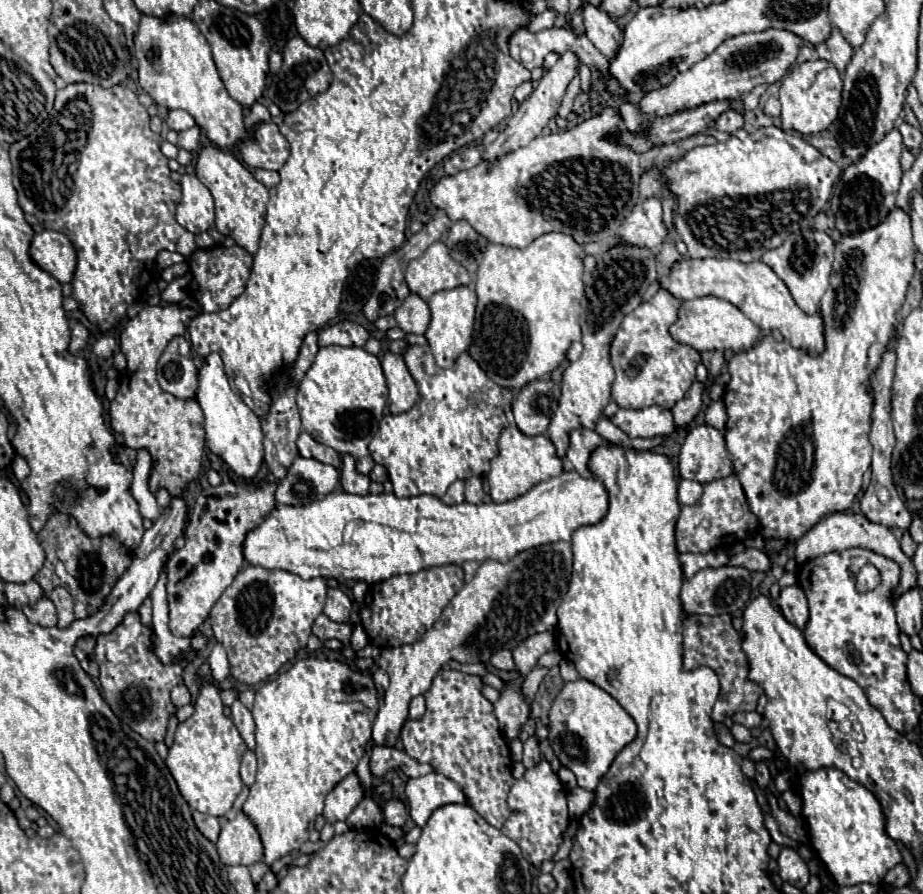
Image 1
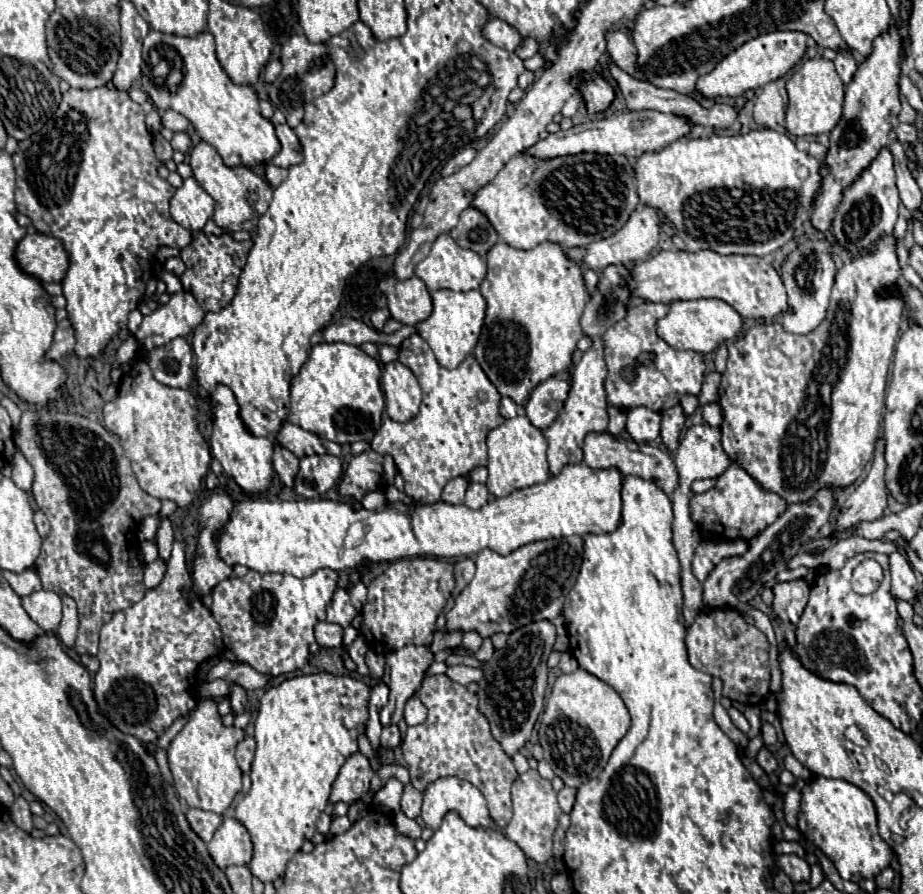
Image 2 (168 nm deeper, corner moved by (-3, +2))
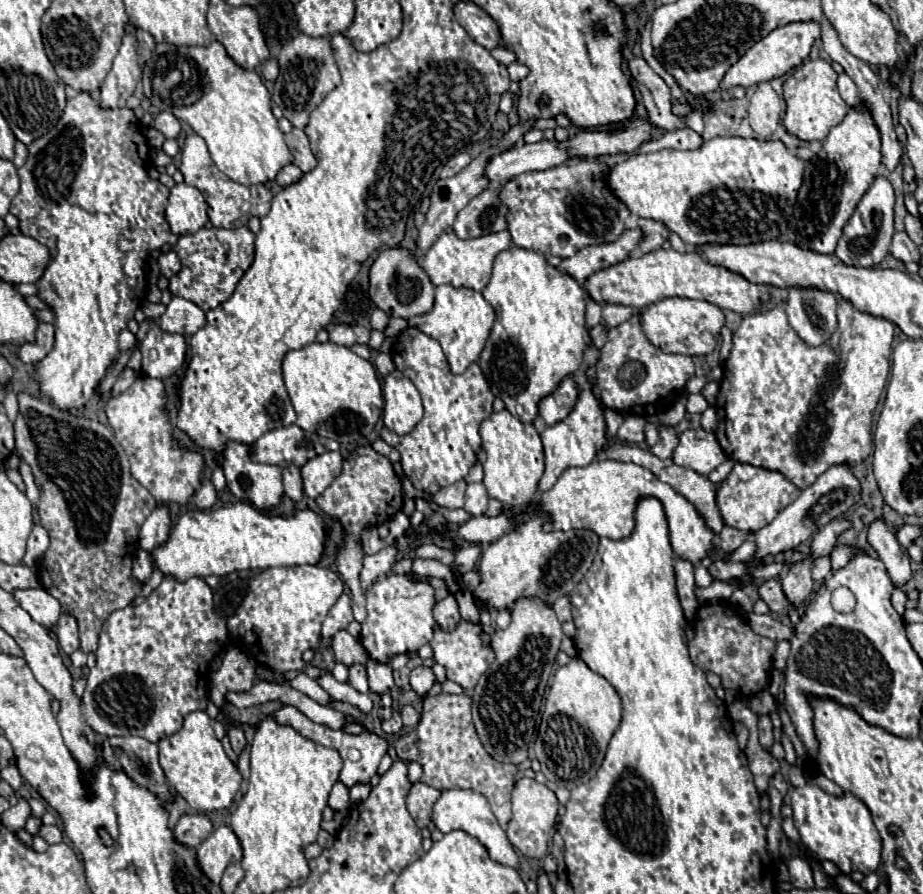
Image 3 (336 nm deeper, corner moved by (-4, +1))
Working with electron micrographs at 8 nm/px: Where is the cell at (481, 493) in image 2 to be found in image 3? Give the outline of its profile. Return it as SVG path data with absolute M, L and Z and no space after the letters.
M471 483L467 485L467 497L465 497L465 511L469 515L485 515L487 513L487 489L483 483Z

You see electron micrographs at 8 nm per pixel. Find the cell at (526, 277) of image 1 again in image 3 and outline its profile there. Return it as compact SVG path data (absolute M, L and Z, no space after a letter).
M513 245L495 257L493 275L483 289L483 297L495 309L495 325L477 363L483 369L493 395L503 399L507 409L523 423L533 423L537 417L537 403L549 395L563 377L575 373L583 361L587 337L585 291L571 275L551 267L543 253Z

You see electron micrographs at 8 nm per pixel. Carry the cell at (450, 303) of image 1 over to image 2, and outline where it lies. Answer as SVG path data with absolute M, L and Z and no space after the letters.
M436 290L432 292L434 310L432 314L416 324L416 332L428 342L436 360L444 368L456 368L466 356L472 354L486 314L486 300L478 290L468 292L452 292L452 290Z

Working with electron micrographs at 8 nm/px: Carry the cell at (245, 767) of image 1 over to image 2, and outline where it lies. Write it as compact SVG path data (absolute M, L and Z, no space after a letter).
M244 736L240 740L240 744L236 746L236 760L238 760L238 766L242 772L250 770L250 764L254 758L254 748L256 748L256 742L252 736Z

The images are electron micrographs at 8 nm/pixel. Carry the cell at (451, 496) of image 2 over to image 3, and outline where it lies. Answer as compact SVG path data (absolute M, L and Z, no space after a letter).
M457 481L449 487L443 487L439 489L439 493L433 495L433 501L441 507L447 507L447 509L457 509L457 507L463 507L463 501L465 501L465 487L467 483L465 481Z

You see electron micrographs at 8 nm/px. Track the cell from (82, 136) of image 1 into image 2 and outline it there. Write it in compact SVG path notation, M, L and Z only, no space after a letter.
M112 86L94 90L74 90L62 94L56 114L46 126L20 142L20 150L12 156L16 168L16 210L26 214L38 234L54 236L68 252L68 270L62 278L62 294L66 298L68 320L76 334L74 354L78 358L96 358L104 352L122 328L128 314L138 306L146 292L148 264L160 246L184 248L192 240L192 232L176 224L168 212L168 202L176 188L158 176L158 158L154 156L152 136L144 124L144 110L132 102L128 92Z

